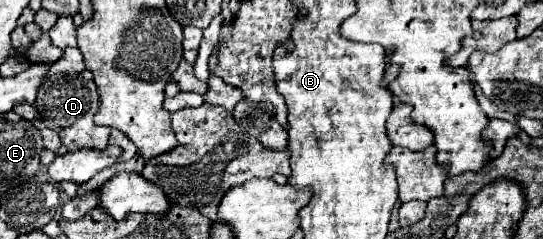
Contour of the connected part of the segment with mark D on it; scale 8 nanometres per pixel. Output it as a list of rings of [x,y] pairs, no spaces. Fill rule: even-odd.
[[[58,74],[48,78],[40,90],[38,90],[38,98],[36,98],[36,108],[38,114],[42,118],[42,122],[56,130],[62,144],[74,152],[74,150],[82,150],[82,148],[92,148],[92,150],[104,150],[108,146],[108,136],[110,136],[110,128],[108,126],[96,126],[94,124],[94,114],[100,108],[100,96],[96,90],[96,84],[92,80],[82,78],[80,74]]]

